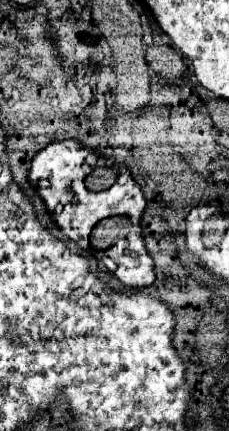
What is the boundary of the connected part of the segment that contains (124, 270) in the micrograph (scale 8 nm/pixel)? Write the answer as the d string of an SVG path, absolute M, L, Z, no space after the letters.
M144 248L134 258L120 258L118 272L114 276L128 288L144 288L154 282L154 262Z

